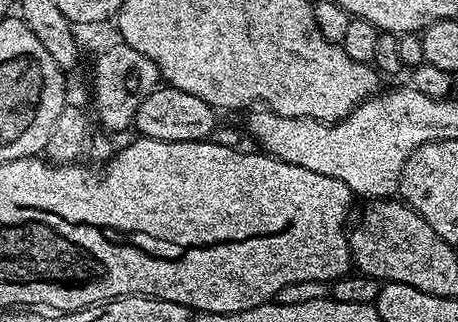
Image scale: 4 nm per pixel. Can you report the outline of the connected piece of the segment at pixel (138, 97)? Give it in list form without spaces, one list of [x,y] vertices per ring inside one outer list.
[[[124,42],[96,57],[91,76],[91,104],[95,106],[100,126],[106,133],[123,134],[132,127],[139,104],[160,85],[158,66]]]

